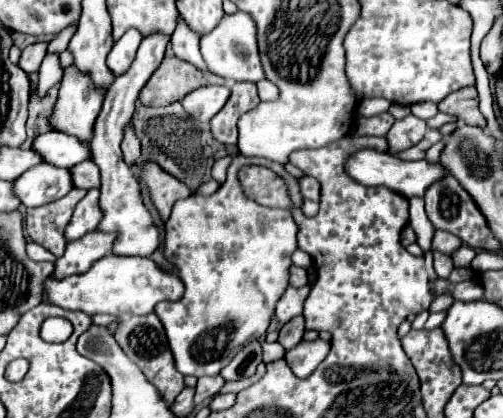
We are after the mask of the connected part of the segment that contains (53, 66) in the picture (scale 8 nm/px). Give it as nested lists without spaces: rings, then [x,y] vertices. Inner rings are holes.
[[[47,54],[41,68],[39,68],[39,86],[37,86],[37,96],[45,98],[49,88],[53,88],[57,82],[61,82],[63,70],[59,66],[59,54]]]

